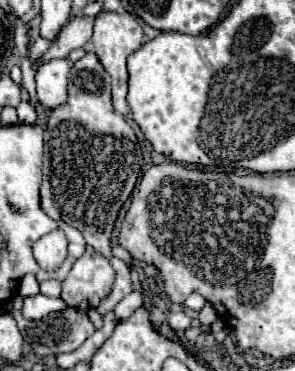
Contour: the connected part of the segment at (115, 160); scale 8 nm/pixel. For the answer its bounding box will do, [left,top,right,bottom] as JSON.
[41,53,143,315]

